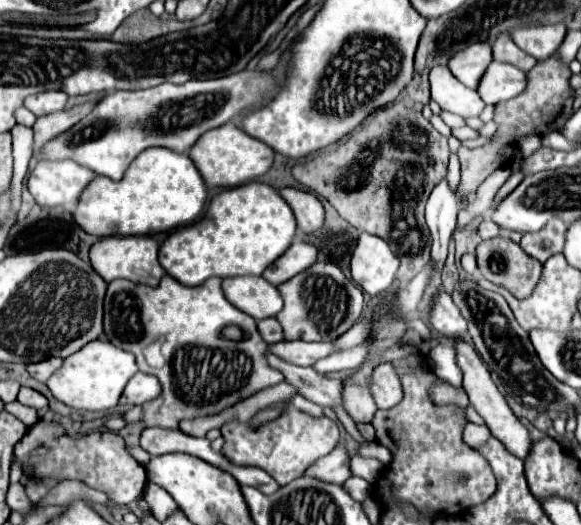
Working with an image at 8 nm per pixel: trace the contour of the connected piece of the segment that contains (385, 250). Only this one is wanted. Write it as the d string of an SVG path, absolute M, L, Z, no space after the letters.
M361 233L351 255L351 277L369 295L387 291L399 269L399 259L389 245L369 233Z

